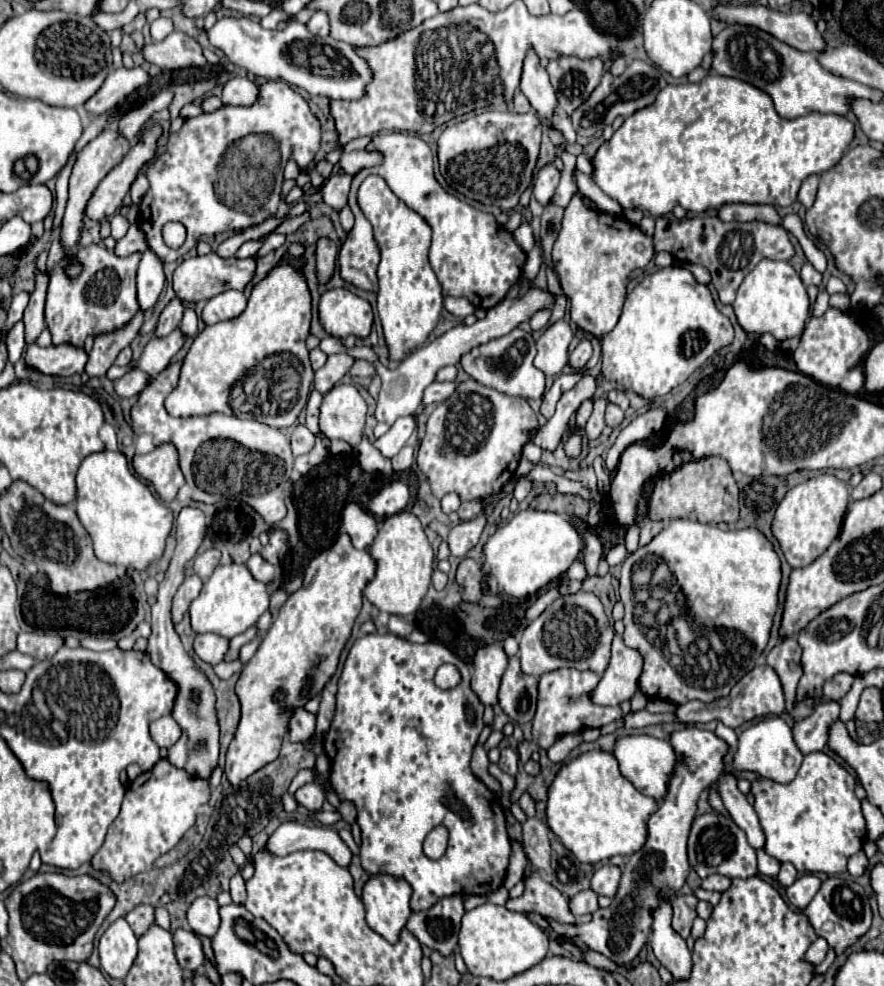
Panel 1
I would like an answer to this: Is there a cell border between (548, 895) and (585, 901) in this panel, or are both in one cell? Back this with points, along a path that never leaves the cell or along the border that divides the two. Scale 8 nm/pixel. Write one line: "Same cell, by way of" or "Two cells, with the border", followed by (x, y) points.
Two cells, with the border (568, 898), (569, 911), (577, 919)

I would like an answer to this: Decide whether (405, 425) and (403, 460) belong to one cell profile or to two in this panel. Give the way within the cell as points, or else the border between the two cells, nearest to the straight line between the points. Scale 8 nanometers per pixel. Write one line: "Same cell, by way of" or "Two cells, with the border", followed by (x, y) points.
Two cells, with the border (390, 458), (397, 455), (397, 453), (399, 453), (399, 451), (407, 443), (409, 443)

